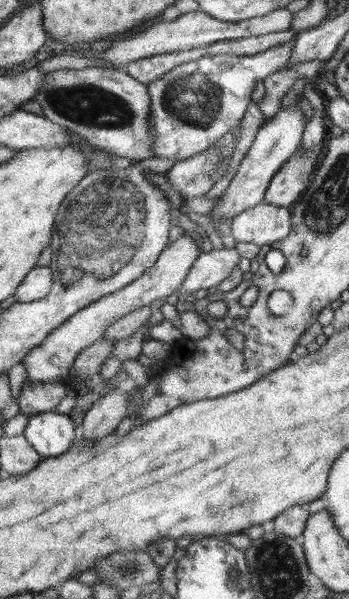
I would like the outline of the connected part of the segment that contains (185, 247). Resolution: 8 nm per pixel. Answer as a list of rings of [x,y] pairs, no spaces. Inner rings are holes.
[[[185,232],[184,236],[178,238],[167,251],[160,254],[159,261],[146,274],[114,295],[105,296],[102,300],[91,304],[85,311],[75,315],[69,323],[64,324],[59,330],[55,330],[47,338],[46,343],[31,350],[23,361],[28,371],[27,381],[32,381],[32,383],[69,381],[80,353],[102,341],[108,328],[116,323],[116,320],[123,319],[124,316],[131,314],[138,308],[150,306],[153,300],[160,300],[160,298],[167,298],[170,294],[176,294],[184,277],[188,276],[190,267],[193,266],[199,254],[202,254],[200,247],[202,244],[198,237],[190,232]]]

